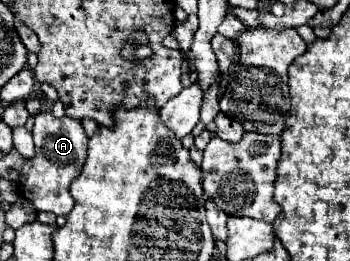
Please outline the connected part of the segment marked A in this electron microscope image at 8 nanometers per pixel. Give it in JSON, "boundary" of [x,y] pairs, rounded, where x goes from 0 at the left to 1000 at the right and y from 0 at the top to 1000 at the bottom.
{"boundary":[[[114,425],[97,448],[103,602],[91,617],[69,617],[57,648],[57,724],[63,747],[103,793],[103,808],[149,808],[160,824],[194,824],[206,808],[211,762],[200,755],[194,716],[234,655],[234,632],[246,617],[246,548],[251,525],[240,510],[234,464],[200,448],[160,456],[143,425]]]}

